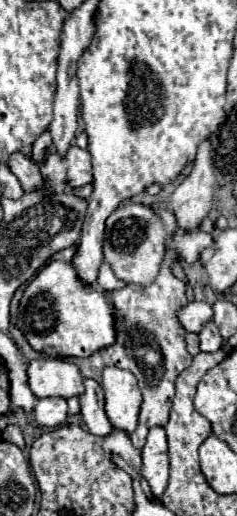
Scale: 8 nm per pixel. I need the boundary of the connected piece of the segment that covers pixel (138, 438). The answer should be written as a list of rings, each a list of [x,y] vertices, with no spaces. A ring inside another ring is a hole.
[[[167,248],[161,272],[151,286],[127,284],[123,290],[107,292],[113,306],[117,308],[117,342],[115,346],[109,346],[107,352],[115,366],[135,374],[143,394],[139,424],[131,432],[131,442],[135,448],[145,446],[147,434],[153,426],[165,426],[169,422],[169,410],[175,396],[175,380],[193,360],[185,348],[185,330],[175,316],[175,310],[187,304],[185,284],[171,274],[171,262],[175,262],[175,252]]]

